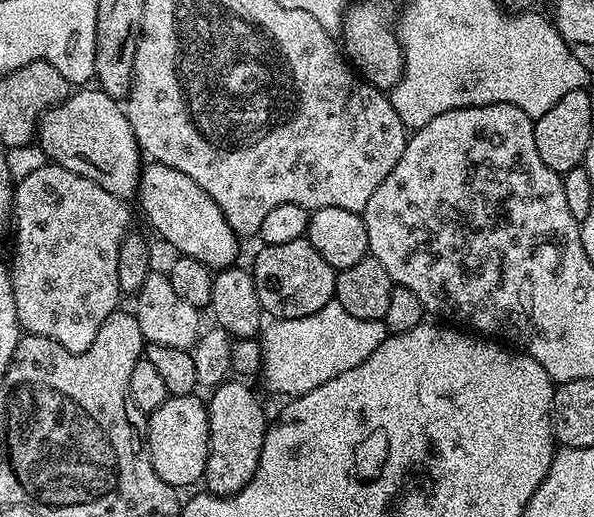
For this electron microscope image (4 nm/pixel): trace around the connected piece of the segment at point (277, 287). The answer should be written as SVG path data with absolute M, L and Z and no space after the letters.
M308 237L287 244L262 245L260 249L251 265L251 273L255 292L259 292L259 304L270 319L311 316L311 312L319 312L319 308L334 301L337 271L323 260L323 256L319 256L319 252L315 252Z

